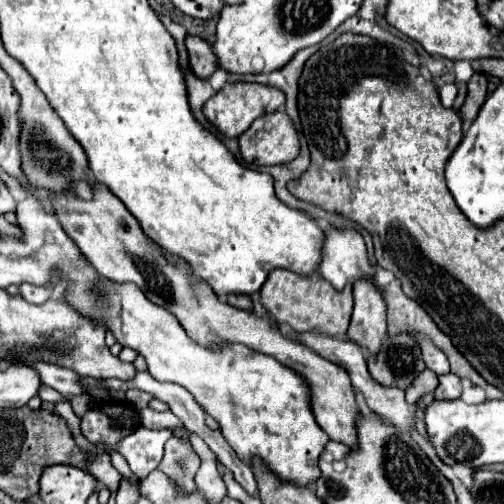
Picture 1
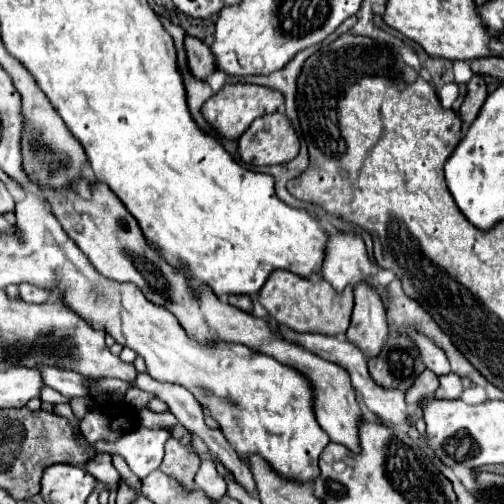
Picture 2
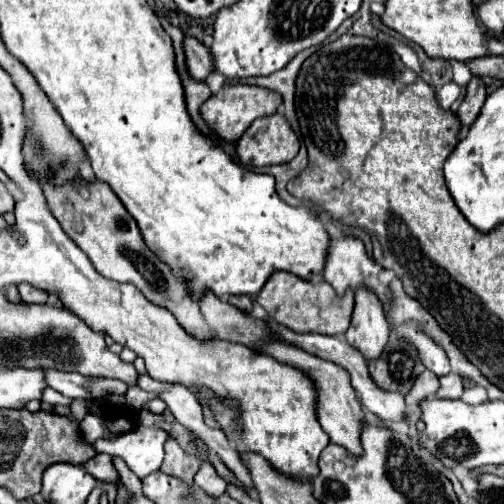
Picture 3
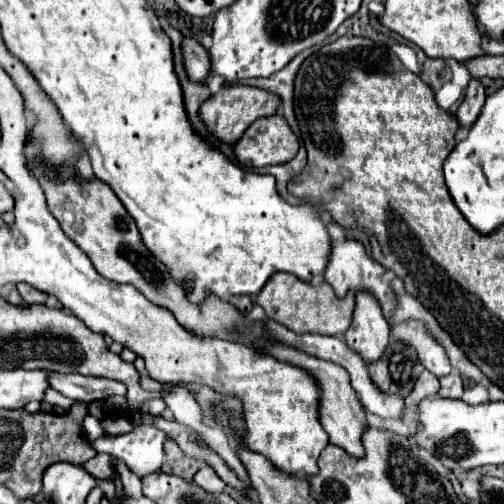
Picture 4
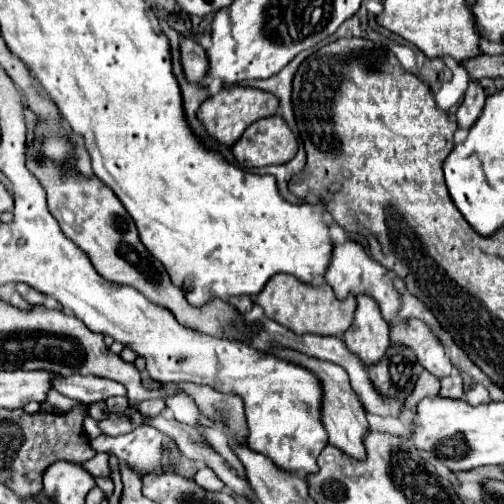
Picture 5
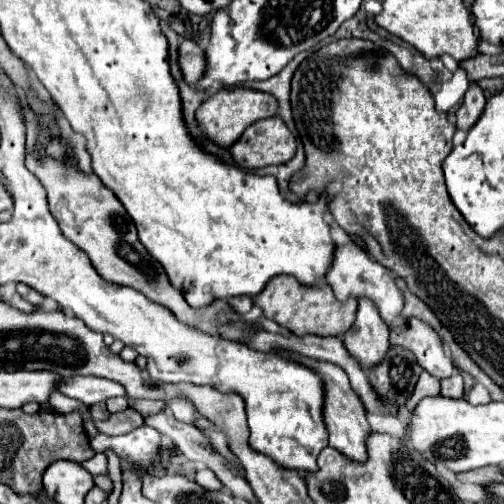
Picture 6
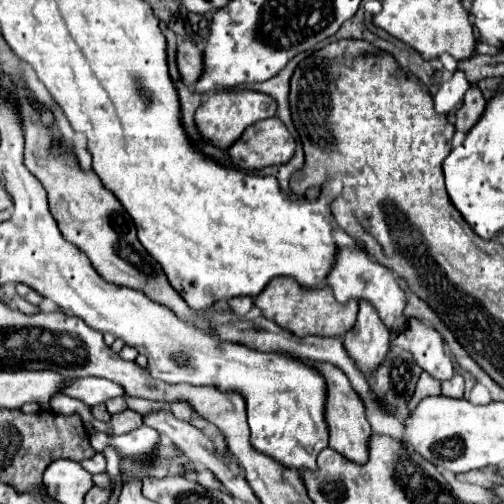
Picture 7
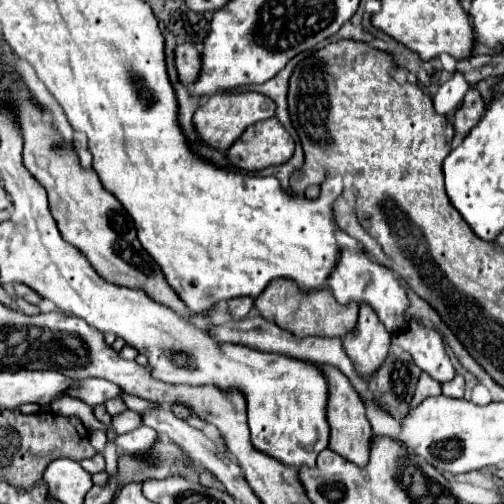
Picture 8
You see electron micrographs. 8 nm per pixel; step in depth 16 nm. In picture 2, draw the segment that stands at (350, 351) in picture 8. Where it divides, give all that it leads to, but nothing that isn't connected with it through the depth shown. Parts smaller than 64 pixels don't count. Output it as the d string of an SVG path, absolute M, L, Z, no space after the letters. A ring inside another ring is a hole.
M368 284L354 288L354 302L354 314L346 340L362 350L364 356L376 358L388 340L384 302L376 296L376 292L372 292L372 288L368 288Z

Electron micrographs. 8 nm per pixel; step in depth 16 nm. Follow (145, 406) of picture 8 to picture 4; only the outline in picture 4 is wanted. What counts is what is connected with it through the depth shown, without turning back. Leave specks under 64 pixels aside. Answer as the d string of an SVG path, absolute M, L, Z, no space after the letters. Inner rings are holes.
M156 398L151 401L149 400L144 402L141 405L139 411L141 413L149 413L151 415L157 416L160 415L165 408L166 408L166 404L164 400L161 398Z

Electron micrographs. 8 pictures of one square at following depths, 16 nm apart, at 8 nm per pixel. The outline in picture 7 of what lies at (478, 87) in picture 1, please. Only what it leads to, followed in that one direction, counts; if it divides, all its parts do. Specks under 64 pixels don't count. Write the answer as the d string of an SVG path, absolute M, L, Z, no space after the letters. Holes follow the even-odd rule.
M470 86L470 90L466 92L464 100L462 100L462 106L456 110L456 130L458 132L468 132L482 116L486 108L486 102L480 94L480 90L476 86Z

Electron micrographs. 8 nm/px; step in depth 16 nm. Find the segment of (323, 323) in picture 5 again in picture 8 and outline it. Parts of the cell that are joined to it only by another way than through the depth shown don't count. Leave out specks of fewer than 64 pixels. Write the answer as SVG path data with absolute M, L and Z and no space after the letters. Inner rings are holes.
M272 280L268 288L254 300L256 310L262 318L278 324L282 330L298 338L306 336L322 336L322 338L342 338L354 330L358 322L358 306L356 304L336 304L336 298L330 290L322 288L316 292L300 292L290 280Z

